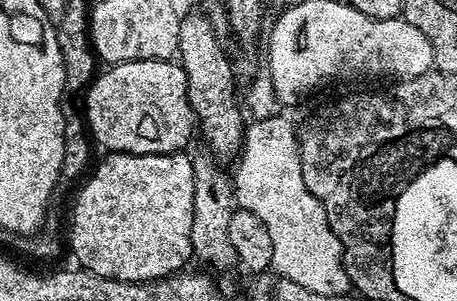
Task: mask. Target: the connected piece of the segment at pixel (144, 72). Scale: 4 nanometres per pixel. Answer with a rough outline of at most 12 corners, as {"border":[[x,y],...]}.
{"border":[[124,61],[86,89],[113,153],[181,152],[194,118],[184,68]]}

